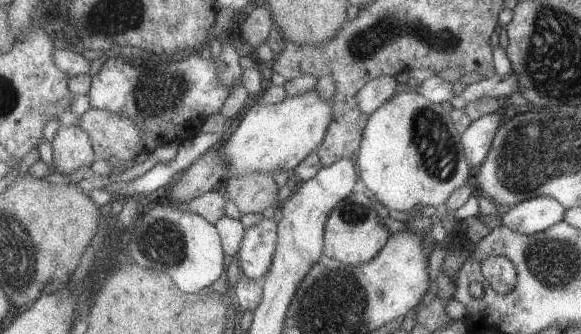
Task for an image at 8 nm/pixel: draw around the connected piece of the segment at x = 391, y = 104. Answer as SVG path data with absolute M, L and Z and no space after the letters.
M409 85L400 87L393 97L386 99L366 119L359 147L352 157L358 179L373 194L376 202L388 210L413 211L420 205L434 208L463 184L470 183L467 158L462 150L460 134L454 128L450 113L413 91Z

